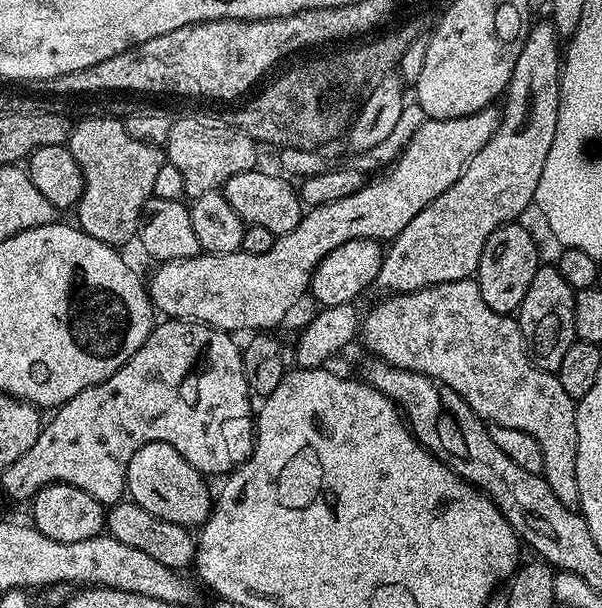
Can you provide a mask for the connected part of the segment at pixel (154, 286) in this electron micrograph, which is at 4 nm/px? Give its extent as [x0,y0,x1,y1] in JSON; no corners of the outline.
[147,108,501,335]

